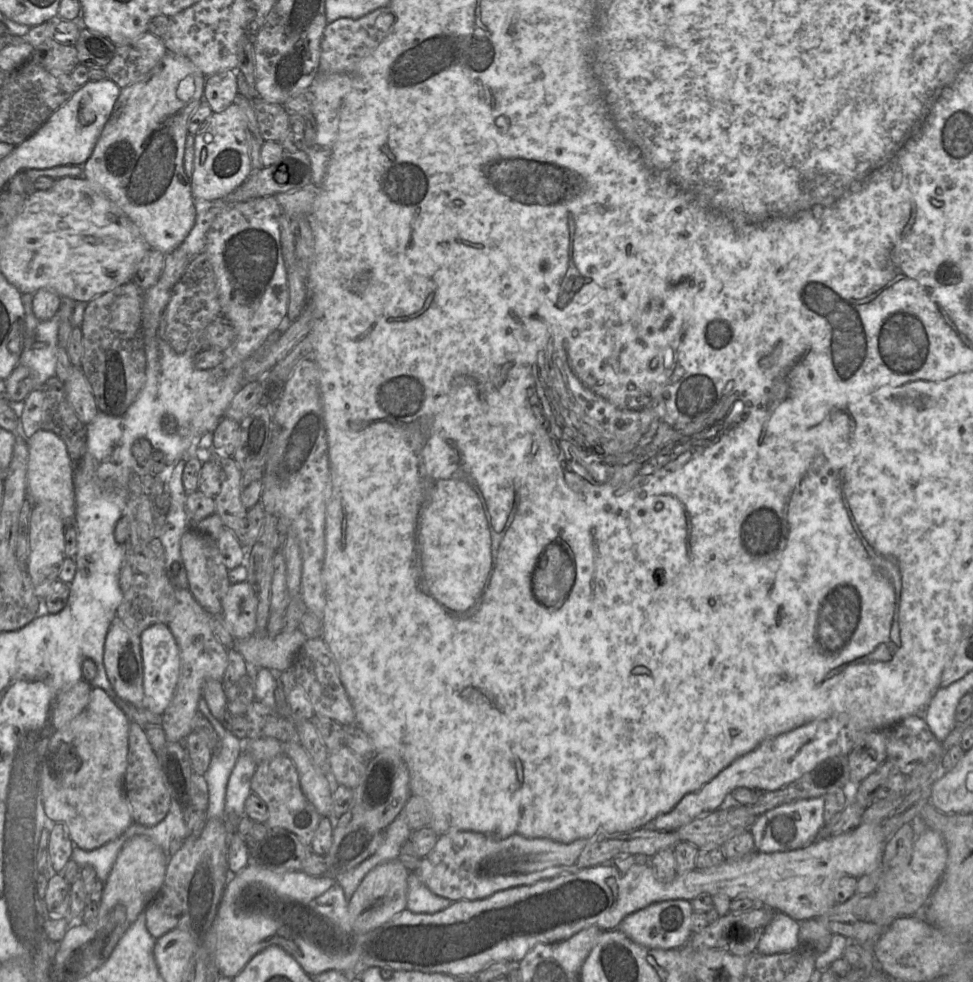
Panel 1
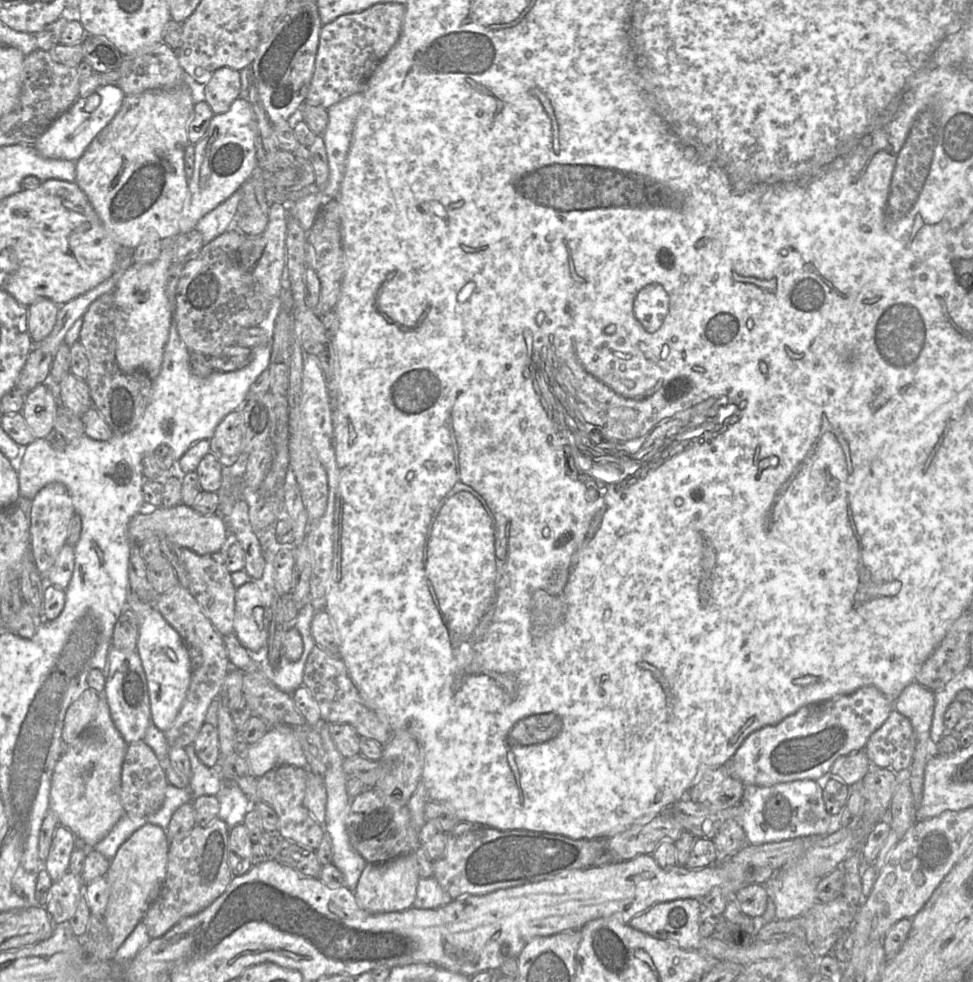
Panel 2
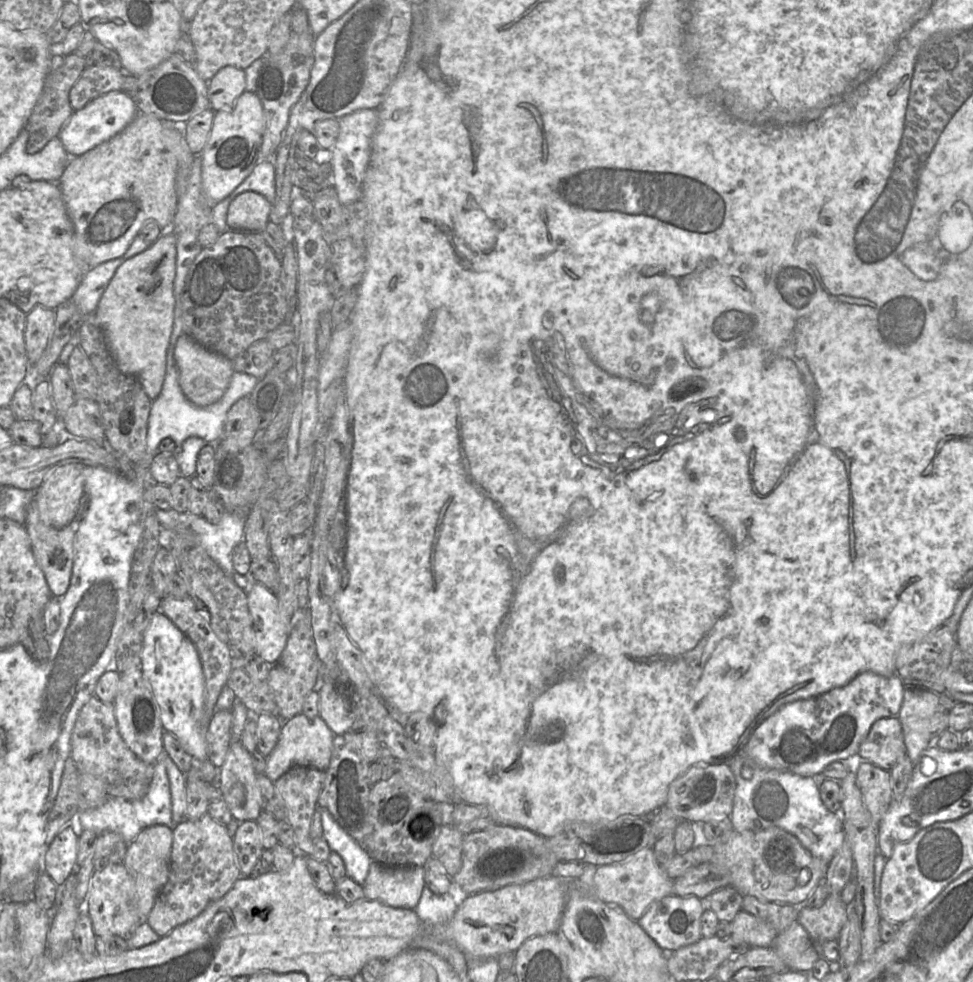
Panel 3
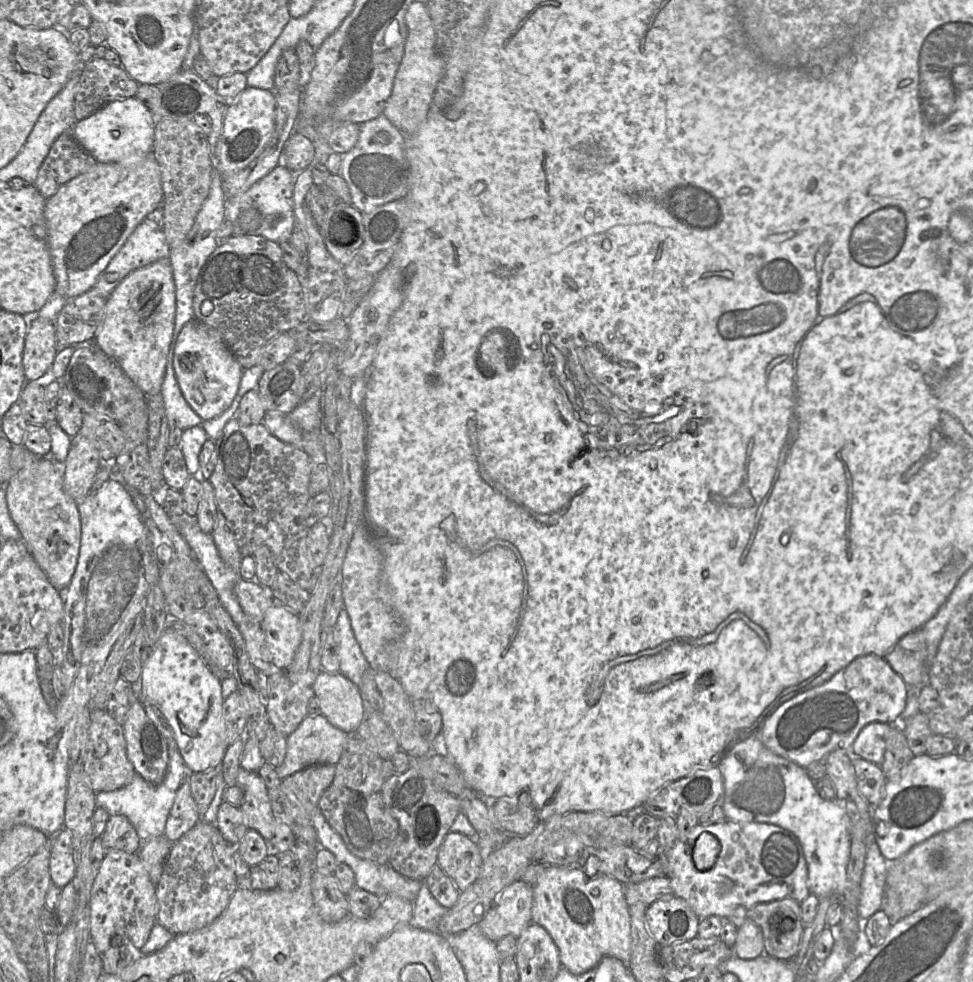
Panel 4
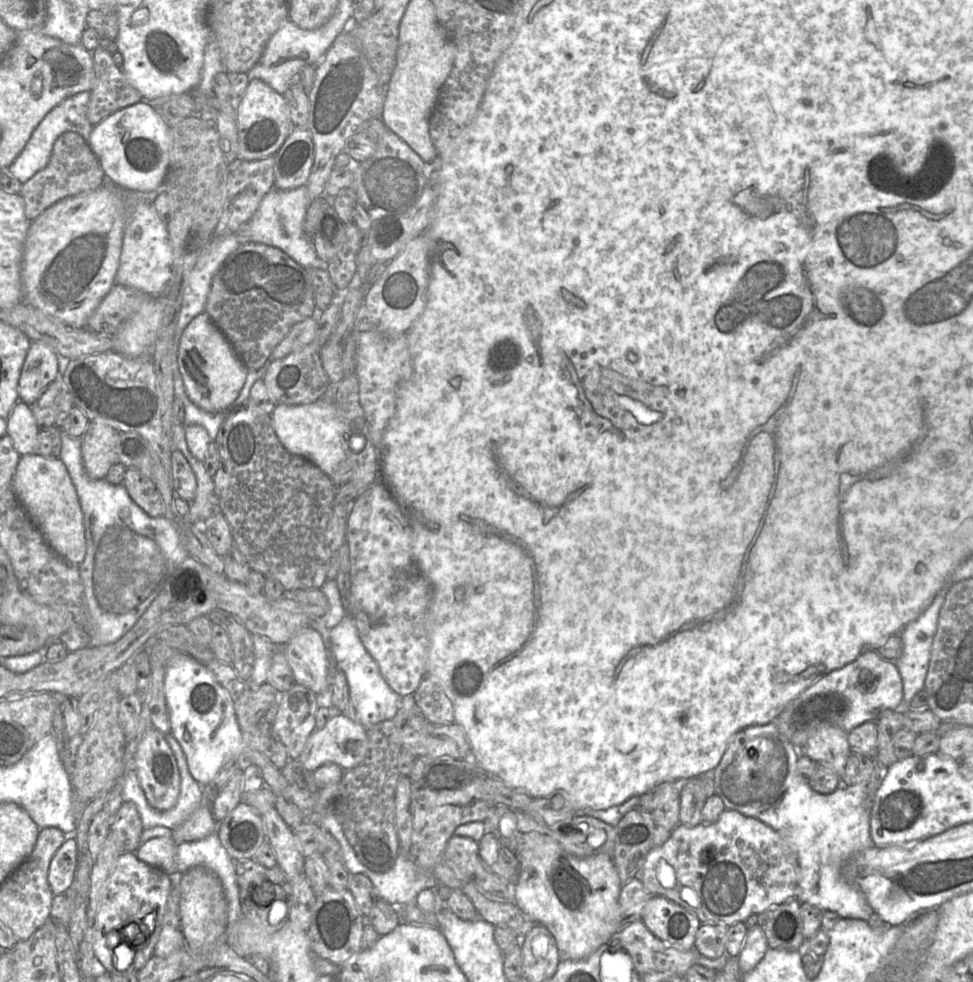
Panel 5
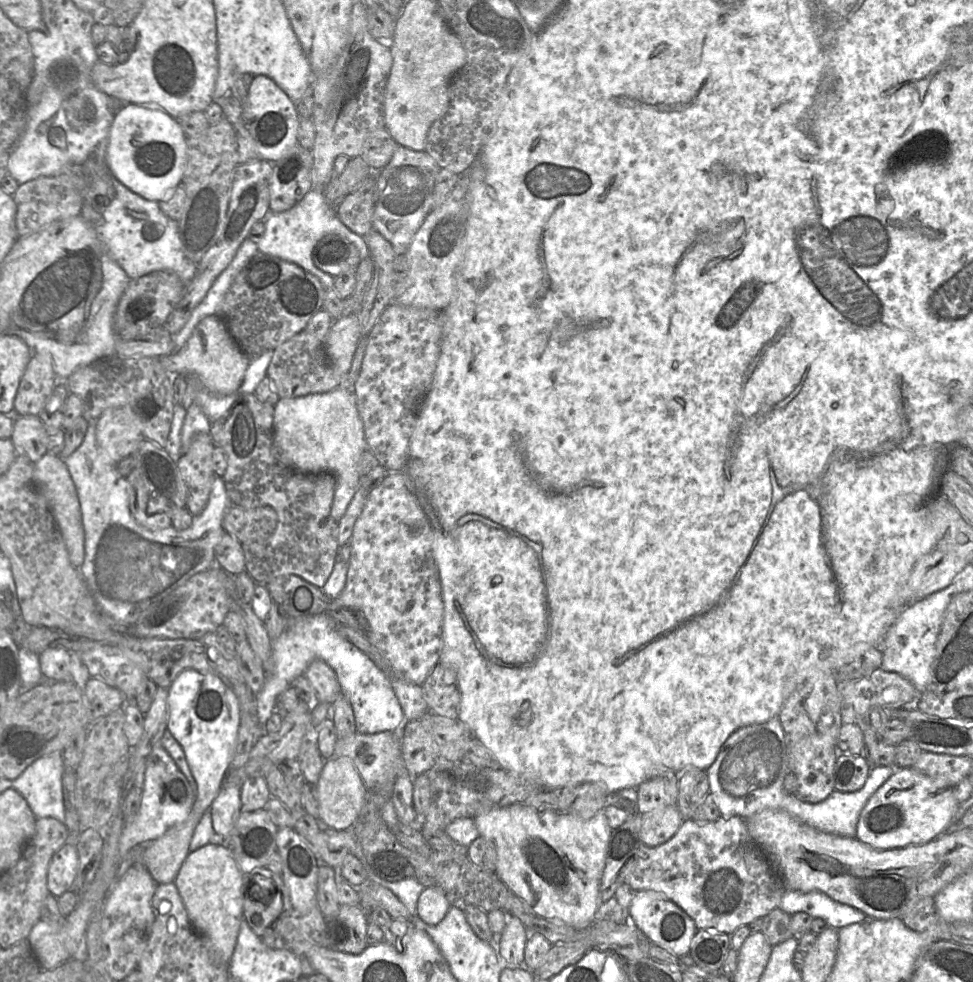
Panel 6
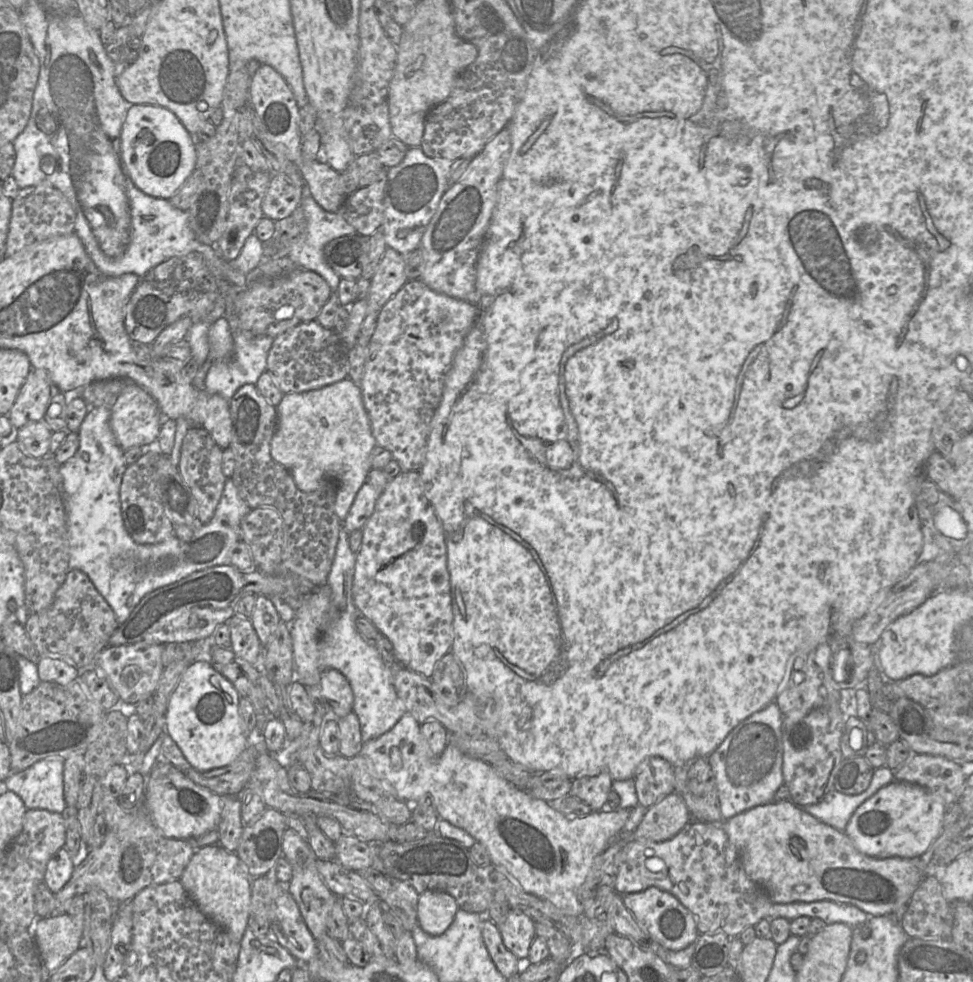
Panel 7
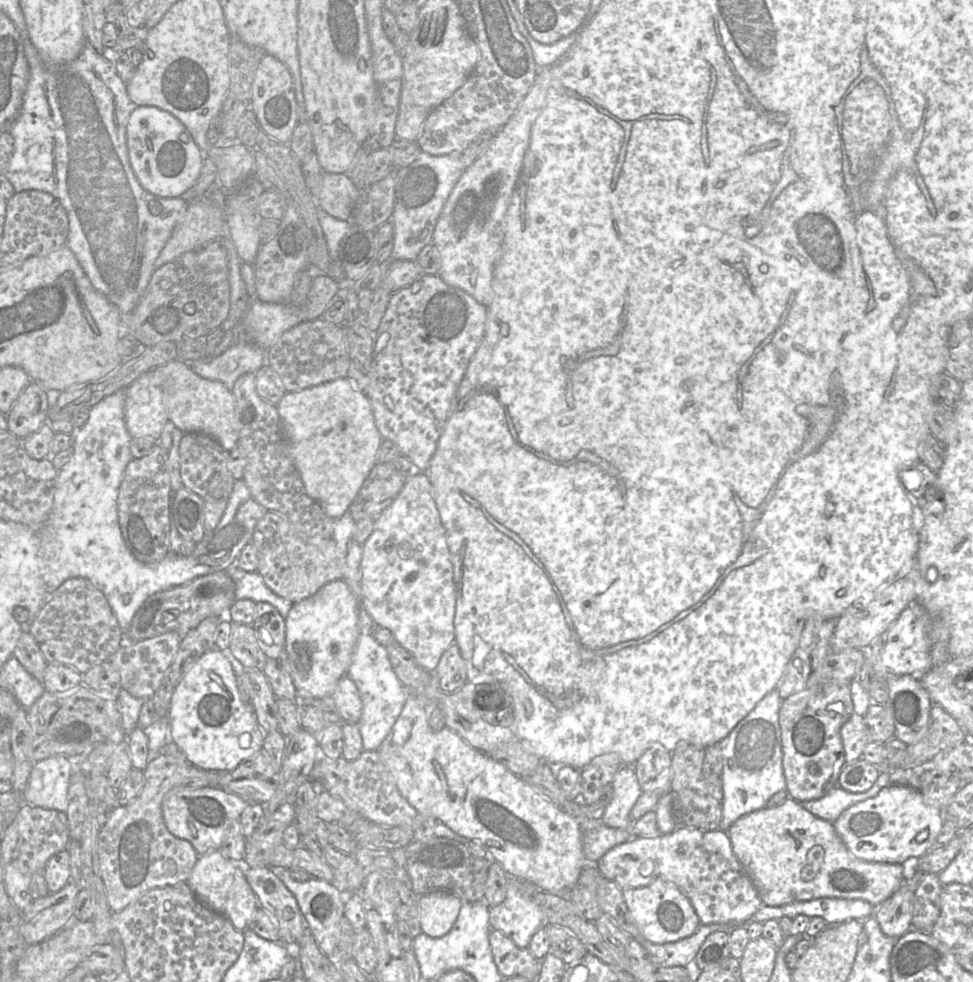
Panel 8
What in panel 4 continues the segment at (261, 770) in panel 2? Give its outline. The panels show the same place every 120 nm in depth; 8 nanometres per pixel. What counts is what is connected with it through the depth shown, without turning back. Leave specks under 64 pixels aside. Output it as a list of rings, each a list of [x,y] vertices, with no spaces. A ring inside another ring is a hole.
[[[309,716],[300,723],[297,729],[286,738],[286,755],[283,763],[276,767],[278,777],[286,777],[314,764],[335,765],[346,744],[347,733],[333,726],[325,716]]]

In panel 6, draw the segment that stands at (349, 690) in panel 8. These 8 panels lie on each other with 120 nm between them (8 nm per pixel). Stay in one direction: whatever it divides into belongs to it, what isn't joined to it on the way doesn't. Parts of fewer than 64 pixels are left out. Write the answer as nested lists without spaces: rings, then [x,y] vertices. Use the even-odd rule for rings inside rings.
[[[323,660],[312,661],[303,674],[309,681],[319,702],[332,705],[342,694],[342,689],[333,669]]]

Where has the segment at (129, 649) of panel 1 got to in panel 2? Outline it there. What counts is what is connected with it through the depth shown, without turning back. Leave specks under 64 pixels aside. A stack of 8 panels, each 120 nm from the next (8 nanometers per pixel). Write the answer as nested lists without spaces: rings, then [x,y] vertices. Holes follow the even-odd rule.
[[[112,646],[108,653],[104,697],[113,723],[127,744],[144,740],[151,721],[151,709],[146,675],[137,651],[121,651]]]

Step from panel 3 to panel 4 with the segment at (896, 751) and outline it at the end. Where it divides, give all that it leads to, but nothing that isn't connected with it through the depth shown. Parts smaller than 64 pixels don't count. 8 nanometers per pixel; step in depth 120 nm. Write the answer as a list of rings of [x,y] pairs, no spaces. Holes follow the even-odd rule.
[[[873,722],[866,725],[854,740],[850,753],[867,761],[881,765],[893,724]]]

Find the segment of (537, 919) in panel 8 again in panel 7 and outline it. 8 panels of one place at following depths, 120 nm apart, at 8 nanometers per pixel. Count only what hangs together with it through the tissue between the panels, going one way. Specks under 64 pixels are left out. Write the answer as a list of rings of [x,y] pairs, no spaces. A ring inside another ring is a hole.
[[[510,909],[498,929],[505,947],[525,964],[532,941],[536,937],[535,921],[522,912]]]

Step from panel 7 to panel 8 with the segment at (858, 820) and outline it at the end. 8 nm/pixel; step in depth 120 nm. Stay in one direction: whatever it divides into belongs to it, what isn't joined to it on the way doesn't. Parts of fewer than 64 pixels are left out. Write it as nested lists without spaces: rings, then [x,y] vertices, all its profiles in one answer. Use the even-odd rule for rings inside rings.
[[[889,785],[876,796],[846,809],[832,824],[856,858],[867,862],[904,864],[918,860],[936,847],[936,839],[944,826],[944,815],[942,810],[926,803],[916,789]]]

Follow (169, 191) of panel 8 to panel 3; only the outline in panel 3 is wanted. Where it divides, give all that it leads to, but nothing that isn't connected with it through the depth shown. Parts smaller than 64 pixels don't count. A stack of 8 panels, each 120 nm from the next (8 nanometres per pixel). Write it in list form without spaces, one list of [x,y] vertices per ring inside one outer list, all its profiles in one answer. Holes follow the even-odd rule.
[[[111,91],[93,99],[84,108],[74,111],[58,137],[66,152],[71,157],[77,157],[117,135],[138,113],[136,103],[128,94]]]

